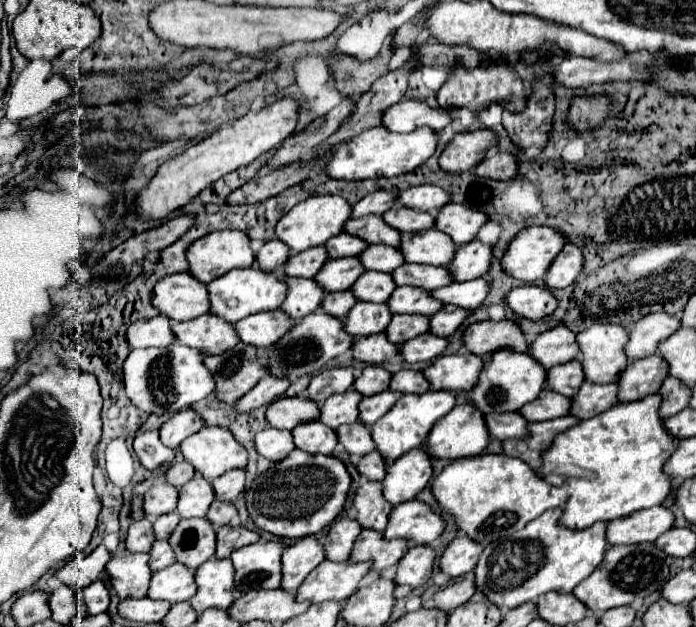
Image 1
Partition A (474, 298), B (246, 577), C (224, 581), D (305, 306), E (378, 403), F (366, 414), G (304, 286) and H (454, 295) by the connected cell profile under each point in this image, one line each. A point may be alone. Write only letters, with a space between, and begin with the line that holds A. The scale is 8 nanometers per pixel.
A H
B
C
D G
E F

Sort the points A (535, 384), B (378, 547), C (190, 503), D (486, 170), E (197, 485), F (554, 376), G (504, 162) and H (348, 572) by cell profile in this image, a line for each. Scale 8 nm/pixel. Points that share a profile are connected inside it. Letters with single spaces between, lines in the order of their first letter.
A
B
C E
D G
F
H

